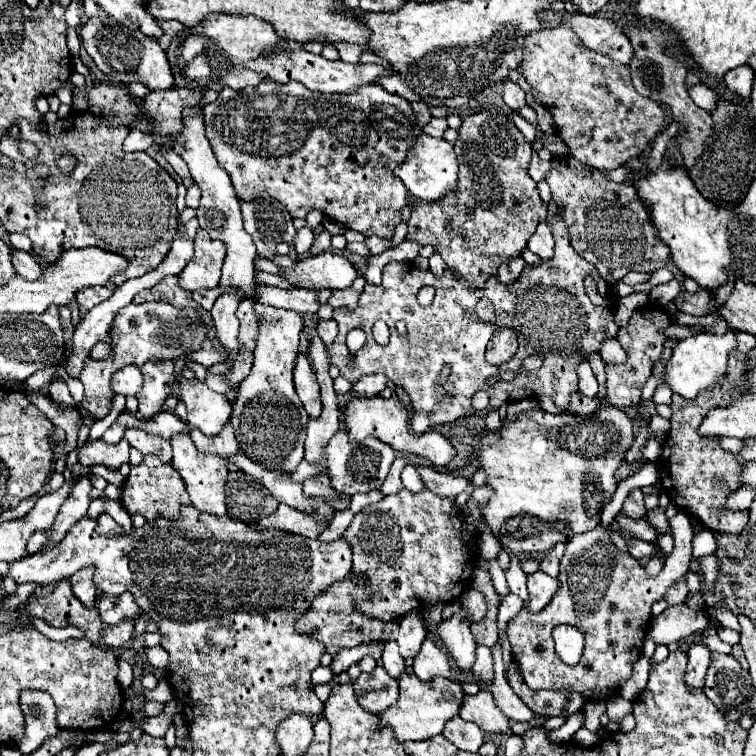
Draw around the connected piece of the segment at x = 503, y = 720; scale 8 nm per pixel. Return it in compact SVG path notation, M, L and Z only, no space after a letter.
M481 689L477 695L465 695L465 703L461 703L461 719L477 723L487 733L507 733L509 717L501 713L501 709L493 703L489 691Z

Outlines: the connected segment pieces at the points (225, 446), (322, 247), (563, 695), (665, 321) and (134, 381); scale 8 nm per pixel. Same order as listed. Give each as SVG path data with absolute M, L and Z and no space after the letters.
M227 423L221 429L221 433L213 435L213 437L209 437L209 435L197 431L197 429L191 429L191 439L193 439L193 443L195 443L195 447L199 451L203 451L203 453L215 453L215 455L221 455L223 459L227 459L229 455L233 455L239 449L231 423Z
M323 229L323 231L315 237L315 243L313 243L313 247L309 249L309 253L315 255L315 253L329 251L329 249L331 249L331 233L329 233L327 229Z
M517 663L509 665L507 677L509 677L511 689L535 713L541 713L541 715L547 715L547 717L553 717L553 715L569 717L585 705L585 697L581 697L579 693L571 693L571 691L531 691L523 683L523 677L519 673Z
M649 303L641 309L637 309L633 313L633 317L629 319L629 325L621 327L617 331L617 341L621 343L621 347L627 353L625 363L621 365L605 365L605 375L607 375L607 401L615 407L633 407L641 401L641 389L647 383L647 379L651 377L651 369L653 363L661 359L661 351L663 351L663 343L665 343L665 335L663 335L663 327L671 325L671 317L665 313L663 307Z
M129 365L125 369L119 369L111 377L111 389L115 393L125 395L125 397L137 395L137 391L141 391L141 371L133 365Z

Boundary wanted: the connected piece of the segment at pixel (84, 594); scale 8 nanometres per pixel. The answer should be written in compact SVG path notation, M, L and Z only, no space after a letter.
M85 567L85 569L71 575L73 593L87 607L93 607L93 599L95 599L95 593L97 593L97 589L93 585L93 571L95 571L95 567Z

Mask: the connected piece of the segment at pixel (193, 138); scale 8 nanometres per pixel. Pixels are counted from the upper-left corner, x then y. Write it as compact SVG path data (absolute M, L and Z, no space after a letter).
M201 107L183 111L183 129L179 131L179 137L173 141L173 151L187 163L191 177L201 187L201 205L197 209L197 221L199 221L201 229L205 229L211 239L219 239L227 247L227 257L231 259L233 269L223 269L221 285L233 285L233 287L243 289L245 293L253 291L253 285L255 285L253 259L257 255L257 249L255 249L251 235L243 229L241 205L239 205L239 199L233 191L231 177L223 167L219 167L215 153L211 149L211 143L205 135L205 123L203 123Z

